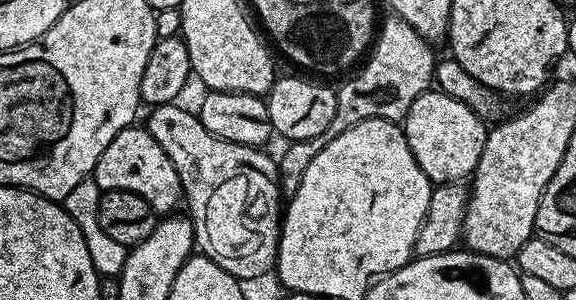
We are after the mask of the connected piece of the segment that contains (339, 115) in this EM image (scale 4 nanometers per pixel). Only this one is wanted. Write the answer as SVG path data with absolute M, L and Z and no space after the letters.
M389 17L389 20L383 23L380 24L379 34L372 44L371 54L364 60L365 68L358 75L351 76L342 87L336 88L337 108L331 125L327 125L327 129L323 129L319 137L292 140L286 146L289 148L282 153L281 159L279 155L276 160L277 178L286 196L292 197L296 193L303 181L307 165L311 165L319 149L327 149L327 145L331 145L331 141L335 141L339 133L347 133L351 125L359 125L359 121L368 119L404 120L415 97L430 90L435 79L435 58L433 59L433 51L429 48L432 47L430 40L424 39L402 19Z

